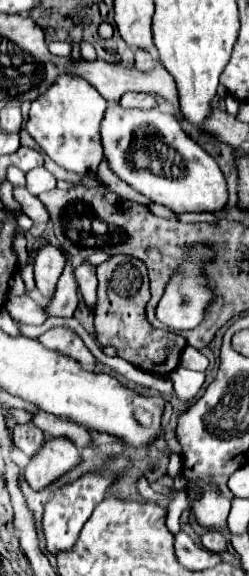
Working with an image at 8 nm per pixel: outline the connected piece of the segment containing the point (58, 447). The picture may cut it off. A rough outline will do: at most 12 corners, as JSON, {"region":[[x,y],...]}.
{"region":[[48,435],[24,477],[42,491],[82,463],[70,439]]}

